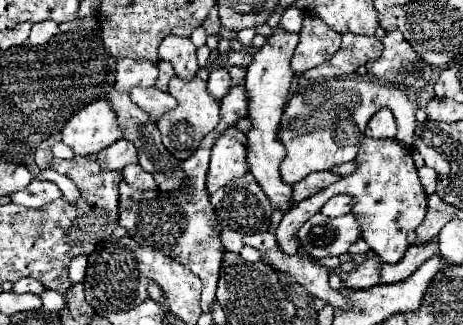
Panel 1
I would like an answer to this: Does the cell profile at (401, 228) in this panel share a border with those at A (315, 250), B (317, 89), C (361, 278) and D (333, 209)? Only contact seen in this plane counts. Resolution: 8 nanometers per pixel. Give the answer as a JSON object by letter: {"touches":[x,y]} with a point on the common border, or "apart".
{"A":{"touches":[302,224]},"B":{"touches":[402,145]},"C":{"touches":[379,258]},"D":{"touches":[337,195]}}

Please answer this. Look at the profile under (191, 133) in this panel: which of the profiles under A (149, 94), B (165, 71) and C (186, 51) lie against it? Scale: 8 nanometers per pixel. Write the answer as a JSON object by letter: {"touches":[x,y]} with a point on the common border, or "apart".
{"A":{"touches":[171,109]},"B":{"touches":[169,81]},"C":{"touches":[185,79]}}

